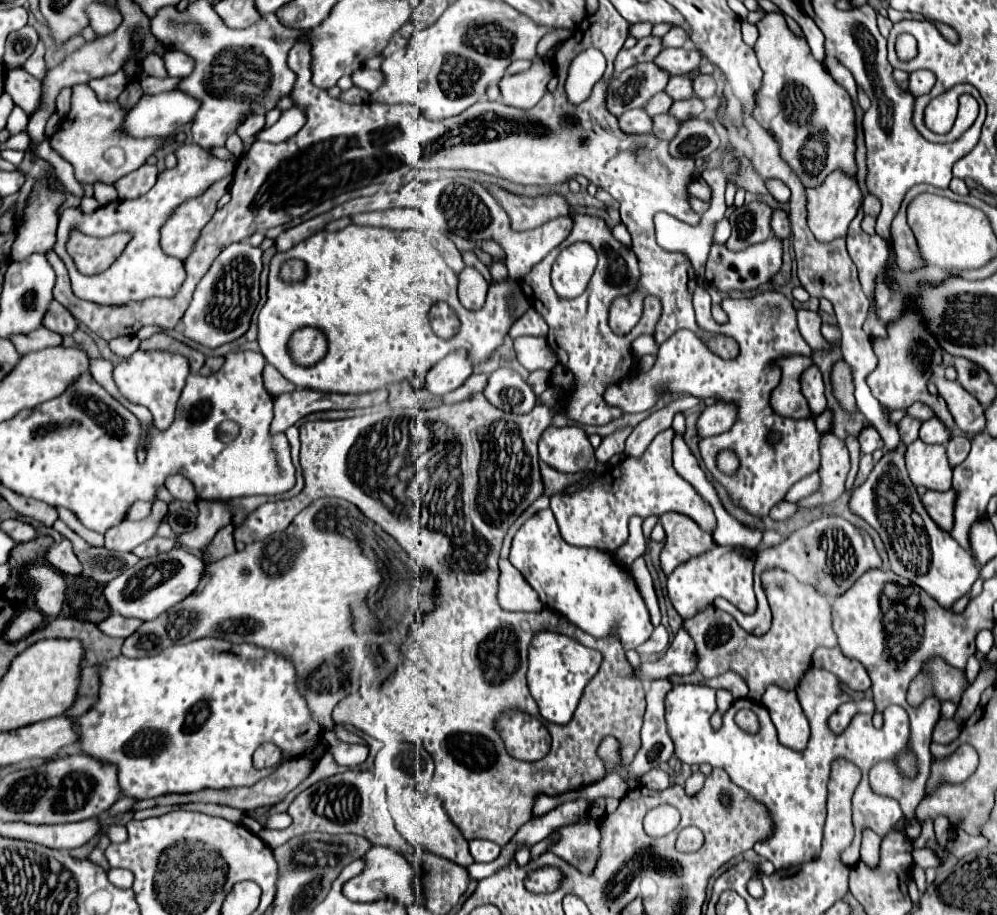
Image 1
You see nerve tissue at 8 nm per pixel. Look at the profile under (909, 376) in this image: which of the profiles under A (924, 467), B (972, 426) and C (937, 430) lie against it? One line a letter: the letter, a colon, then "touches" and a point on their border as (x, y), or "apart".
A: apart
B: touches (947, 408)
C: touches (942, 422)

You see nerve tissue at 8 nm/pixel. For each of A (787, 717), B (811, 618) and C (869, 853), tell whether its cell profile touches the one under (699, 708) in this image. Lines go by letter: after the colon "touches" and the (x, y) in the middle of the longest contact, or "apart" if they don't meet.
A: touches (809, 727)
B: touches (802, 677)
C: touches (861, 837)

